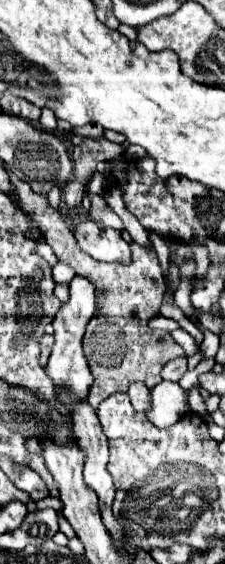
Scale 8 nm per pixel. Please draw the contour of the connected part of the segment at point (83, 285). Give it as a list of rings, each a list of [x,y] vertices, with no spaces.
[[[74,276],[74,280],[70,282],[70,300],[66,304],[62,304],[62,308],[58,310],[58,314],[52,322],[56,342],[54,342],[52,356],[50,356],[50,362],[46,366],[46,372],[56,386],[68,386],[76,398],[86,398],[88,388],[92,384],[92,374],[90,374],[86,358],[82,354],[82,336],[84,336],[86,324],[94,316],[94,310],[96,310],[94,284],[86,278],[82,278],[82,276]]]

